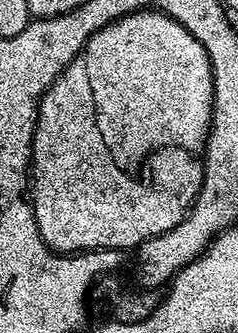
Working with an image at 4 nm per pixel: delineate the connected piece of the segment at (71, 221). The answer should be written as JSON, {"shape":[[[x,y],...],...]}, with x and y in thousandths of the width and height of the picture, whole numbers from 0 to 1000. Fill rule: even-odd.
{"shape":[[[336,210],[336,222],[303,222],[303,234],[336,234],[336,258],[303,270],[319,294],[286,294],[269,270],[235,282],[231,246],[172,294],[151,348],[122,508],[126,604],[151,643],[151,682],[185,730],[244,763],[576,748],[613,721],[731,685],[790,646],[857,538],[845,477],[803,453],[689,441],[639,486],[647,541],[618,559],[542,544],[479,505],[454,511],[437,444],[412,438],[420,420],[395,426],[370,414],[370,360],[387,336],[370,288],[378,228],[361,210]],[[286,306],[319,306],[319,330],[353,318],[353,342],[252,354],[269,330],[303,330]]]}

